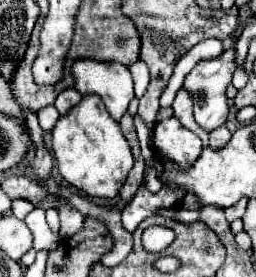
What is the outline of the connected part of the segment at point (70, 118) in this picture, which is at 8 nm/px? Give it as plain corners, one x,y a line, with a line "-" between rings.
82,95
78,105
66,115
60,115
52,129
52,149
60,175
90,197
116,197
134,163
120,123
110,119
110,113
98,95

